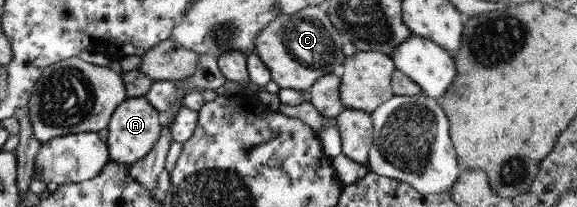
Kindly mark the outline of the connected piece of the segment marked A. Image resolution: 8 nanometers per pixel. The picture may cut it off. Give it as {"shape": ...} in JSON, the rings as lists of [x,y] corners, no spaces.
{"shape":[[[144,96],[128,98],[113,112],[111,123],[108,125],[107,141],[110,149],[111,161],[125,164],[135,164],[143,160],[153,148],[163,132],[159,113]]]}

